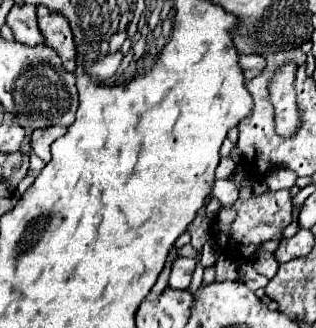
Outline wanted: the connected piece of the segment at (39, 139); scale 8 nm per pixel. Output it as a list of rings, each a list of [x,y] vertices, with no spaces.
[[[45,127],[45,129],[37,129],[33,131],[33,139],[31,139],[31,147],[33,147],[33,153],[37,157],[41,157],[45,163],[51,161],[51,153],[49,153],[49,145],[61,137],[67,129],[65,127]]]

